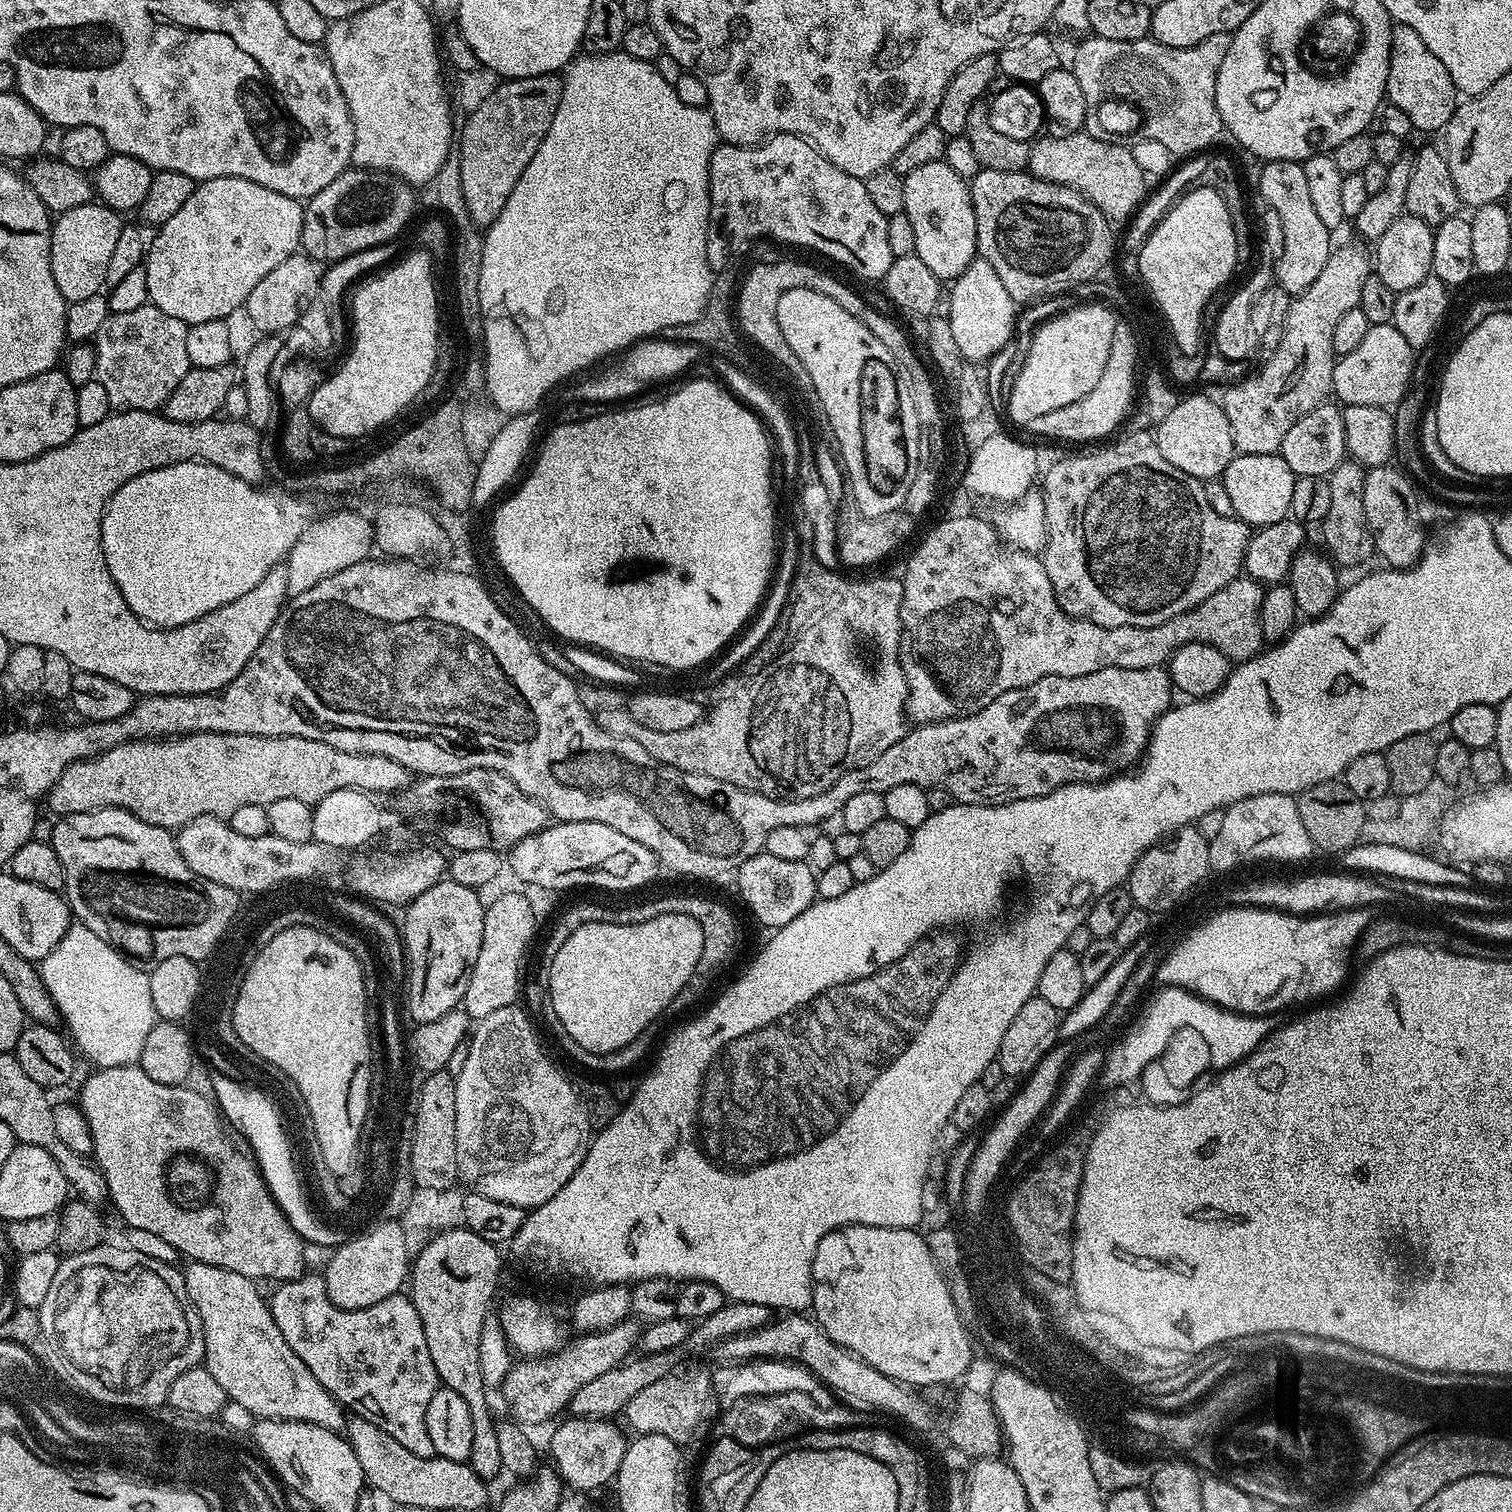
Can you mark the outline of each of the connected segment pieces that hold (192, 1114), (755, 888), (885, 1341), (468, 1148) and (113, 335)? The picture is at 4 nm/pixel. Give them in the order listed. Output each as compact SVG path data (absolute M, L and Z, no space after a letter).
M136 1064L101 1068L93 1071L93 1073L93 1076L81 1086L78 1103L86 1118L86 1126L90 1126L90 1134L92 1135L91 1155L94 1157L101 1174L105 1176L108 1187L107 1199L112 1200L117 1214L125 1220L125 1225L128 1228L137 1228L138 1230L147 1230L149 1234L158 1234L158 1238L170 1242L170 1246L174 1246L189 1261L197 1264L209 1264L210 1266L222 1266L226 1270L234 1270L234 1274L242 1274L257 1282L263 1281L262 1279L283 1282L285 1280L296 1280L299 1276L305 1275L305 1241L296 1231L295 1226L286 1218L282 1209L276 1205L272 1191L264 1183L263 1176L260 1175L259 1167L247 1155L244 1157L232 1145L231 1138L224 1133L225 1125L222 1123L221 1113L207 1095L204 1097L198 1089L188 1088L189 1086L184 1084L154 1082L154 1078L150 1078L150 1074L146 1074Z
M759 852L754 858L746 858L734 873L736 888L746 907L760 924L775 930L794 922L811 904L816 903L816 873L807 862L790 862L786 858L774 858L769 852Z
M847 1224L826 1234L818 1242L812 1263L810 1312L834 1343L901 1384L920 1390L931 1384L948 1384L972 1364L974 1341L950 1298L950 1290L930 1254L927 1239L910 1228Z
M520 1006L494 1010L475 1025L471 1033L470 1054L462 1074L456 1078L456 1149L458 1176L473 1192L498 1202L510 1202L531 1210L550 1202L578 1170L586 1158L594 1135L591 1122L580 1101L573 1081L567 1080L540 1049L540 1040Z
M150 302L126 314L109 314L94 337L95 379L102 382L113 410L156 412L163 409L170 394L174 394L174 386L186 378L192 367L190 358L186 358L188 329L189 325L178 318L170 318L170 314L158 310Z

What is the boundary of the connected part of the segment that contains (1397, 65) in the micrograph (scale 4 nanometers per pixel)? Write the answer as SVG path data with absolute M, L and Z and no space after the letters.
M1393 23L1390 38L1390 74L1388 75L1387 103L1406 110L1413 129L1419 132L1443 130L1454 114L1458 103L1458 93L1446 66L1438 62L1438 57L1430 54L1426 42L1418 38L1410 26Z

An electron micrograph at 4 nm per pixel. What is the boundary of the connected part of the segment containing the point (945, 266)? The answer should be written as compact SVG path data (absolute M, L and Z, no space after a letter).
M943 160L918 166L904 177L906 202L904 213L914 225L916 239L915 255L934 270L941 282L951 282L963 274L977 259L976 219L972 205L972 189L969 181L963 180Z

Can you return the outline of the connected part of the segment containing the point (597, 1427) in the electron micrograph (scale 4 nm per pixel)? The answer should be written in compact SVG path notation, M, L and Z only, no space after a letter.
M567 1417L552 1434L551 1463L569 1489L580 1494L595 1493L595 1488L608 1485L615 1479L627 1448L621 1430L610 1420L591 1420L588 1417Z

